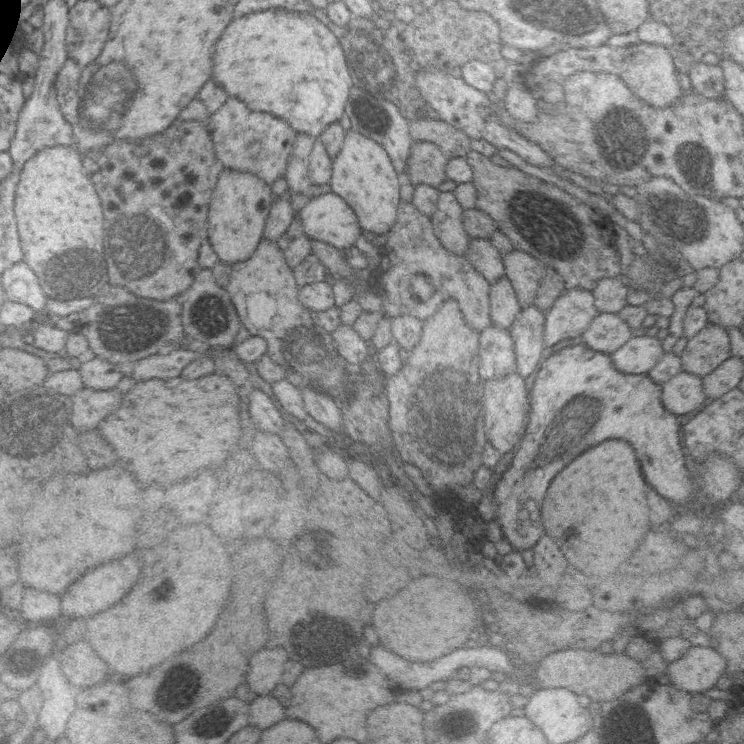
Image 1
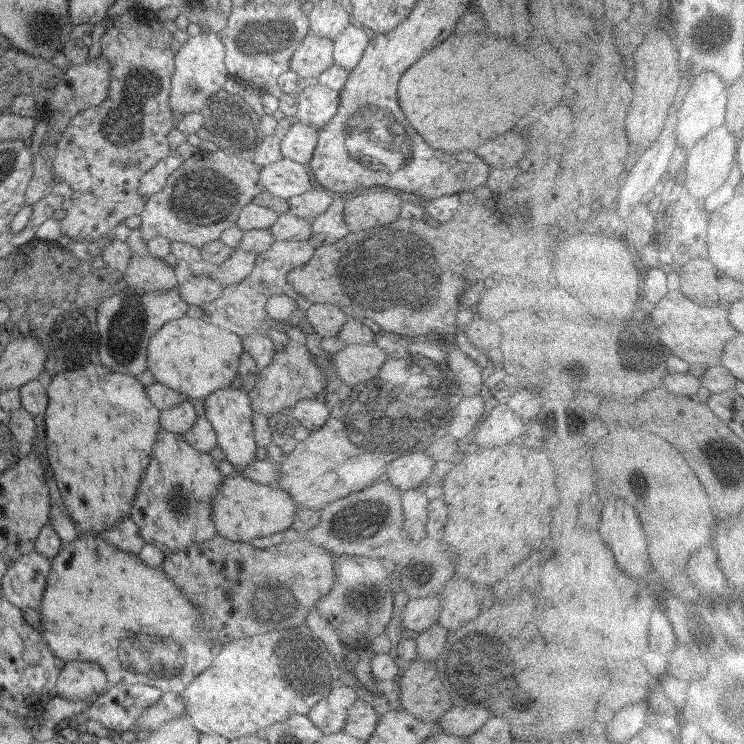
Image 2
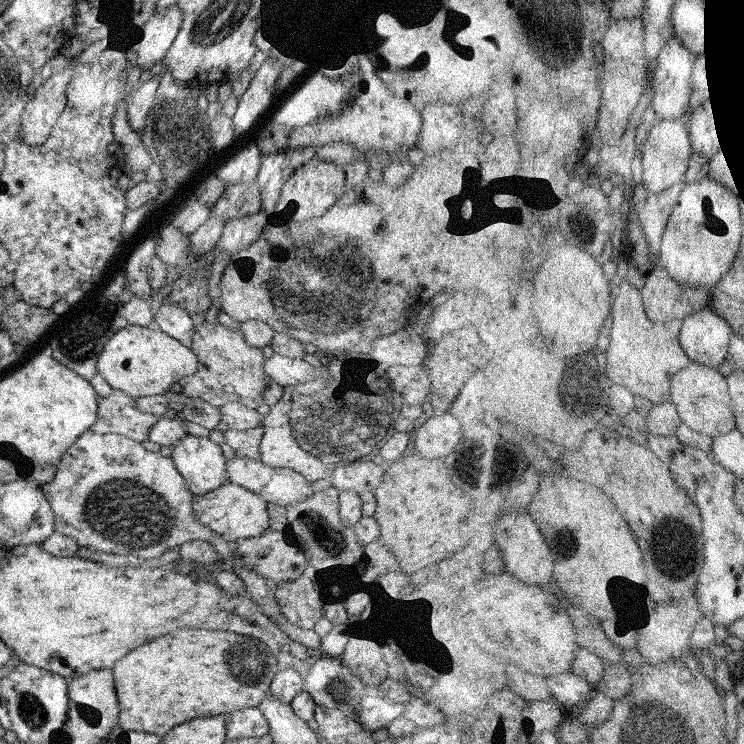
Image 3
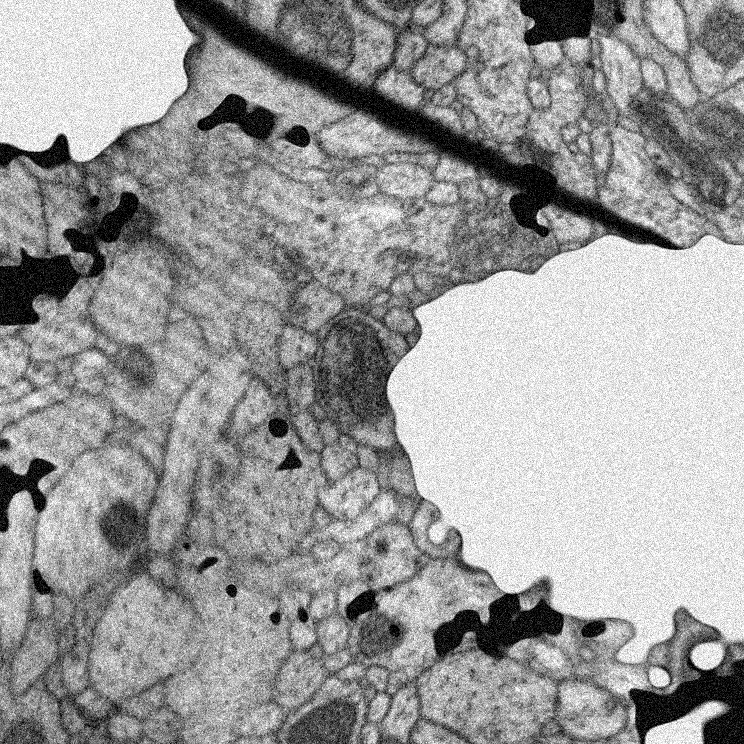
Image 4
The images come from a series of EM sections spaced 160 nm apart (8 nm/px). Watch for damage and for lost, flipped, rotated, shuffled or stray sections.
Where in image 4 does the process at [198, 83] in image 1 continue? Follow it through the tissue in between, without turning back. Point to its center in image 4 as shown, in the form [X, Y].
[439, 609]

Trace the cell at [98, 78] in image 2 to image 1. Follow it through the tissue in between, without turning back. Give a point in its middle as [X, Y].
[648, 69]

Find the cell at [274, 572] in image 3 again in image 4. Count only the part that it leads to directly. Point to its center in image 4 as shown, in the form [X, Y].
[388, 558]

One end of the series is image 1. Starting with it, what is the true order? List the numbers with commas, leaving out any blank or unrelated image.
1, 2, 3, 4

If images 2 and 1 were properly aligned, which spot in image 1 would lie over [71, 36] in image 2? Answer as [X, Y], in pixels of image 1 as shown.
[722, 81]

